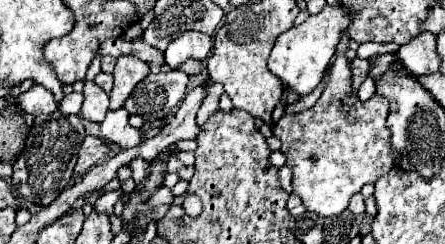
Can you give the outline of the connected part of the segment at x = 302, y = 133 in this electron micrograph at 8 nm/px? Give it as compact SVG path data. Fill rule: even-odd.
M345 30L337 44L329 82L317 104L297 114L283 114L273 128L273 134L281 140L281 152L287 158L285 166L293 170L293 192L301 198L305 210L319 216L341 214L347 208L349 198L357 194L363 184L377 182L377 178L387 174L395 162L389 154L391 144L385 126L389 108L385 100L373 94L367 102L359 102L359 98L351 94L351 70L345 56L349 41Z

